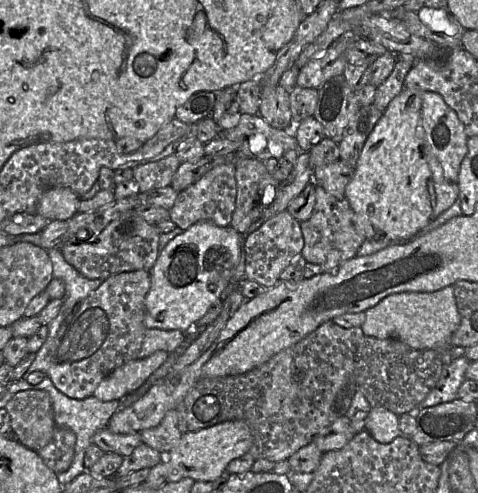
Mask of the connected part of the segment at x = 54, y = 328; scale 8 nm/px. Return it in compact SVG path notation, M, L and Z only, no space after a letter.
M51 248L47 252L53 268L53 277L61 279L65 283L62 306L58 315L47 325L49 337L44 347L48 347L49 352L60 325L71 313L74 306L96 290L104 280L88 279L80 274L65 261L59 248Z

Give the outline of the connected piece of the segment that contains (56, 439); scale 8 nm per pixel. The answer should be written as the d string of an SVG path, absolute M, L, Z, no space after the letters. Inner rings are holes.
M56 427L50 442L37 451L40 458L54 473L67 471L75 453L76 435L67 427Z

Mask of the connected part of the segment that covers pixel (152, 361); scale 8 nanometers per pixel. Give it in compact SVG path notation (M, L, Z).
M160 350L149 357L123 364L100 382L93 397L104 402L124 398L138 389L166 361L168 356L168 352Z

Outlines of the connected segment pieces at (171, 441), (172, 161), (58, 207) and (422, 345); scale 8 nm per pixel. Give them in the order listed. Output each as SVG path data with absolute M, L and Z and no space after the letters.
M169 410L158 426L141 431L140 436L142 443L147 446L161 454L169 453L182 436L179 430L178 410Z
M175 154L158 161L140 164L133 169L133 178L139 184L140 192L148 192L169 186L181 165Z
M57 186L45 191L35 213L48 220L69 220L77 213L80 197L70 188Z
M452 286L434 292L402 292L387 296L377 305L365 311L365 321L361 326L363 334L377 339L396 339L417 350L437 350L442 354L444 366L451 361L451 338L460 325L460 315L456 306Z

